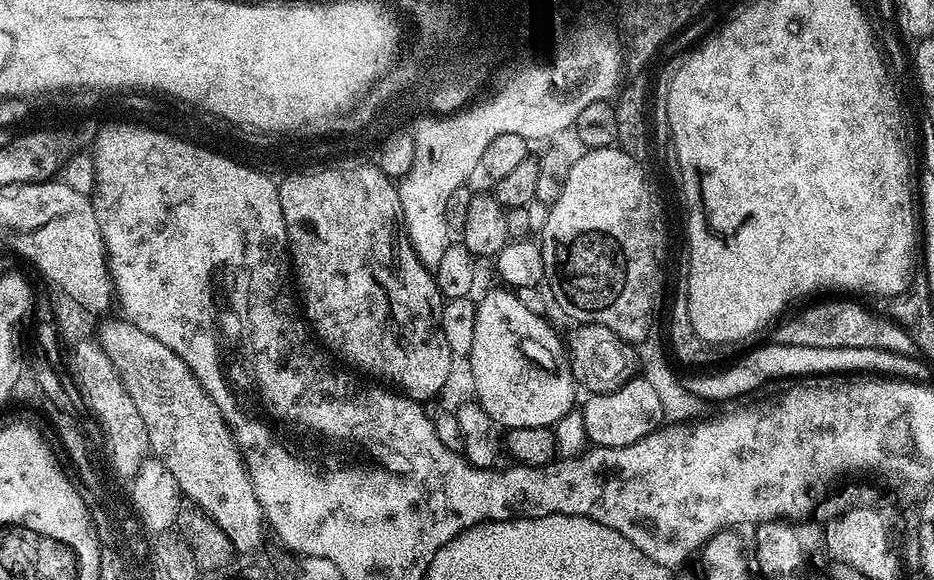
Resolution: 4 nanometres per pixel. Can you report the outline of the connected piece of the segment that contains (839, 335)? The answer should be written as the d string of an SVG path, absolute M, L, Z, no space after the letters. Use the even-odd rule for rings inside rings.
M824 302L803 309L797 321L790 320L772 336L773 343L792 346L812 346L814 348L876 348L894 354L913 356L916 344L907 329L891 319L878 318L858 304L850 302Z

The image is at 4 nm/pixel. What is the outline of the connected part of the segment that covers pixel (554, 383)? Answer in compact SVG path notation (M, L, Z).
M512 290L488 292L479 297L474 318L474 346L466 364L472 371L472 388L475 399L494 418L501 429L521 428L522 426L555 426L568 412L573 411L578 393L576 379L572 376L572 367L568 365L566 344L556 337L556 332L547 323L545 317L534 314L522 306L519 295Z

